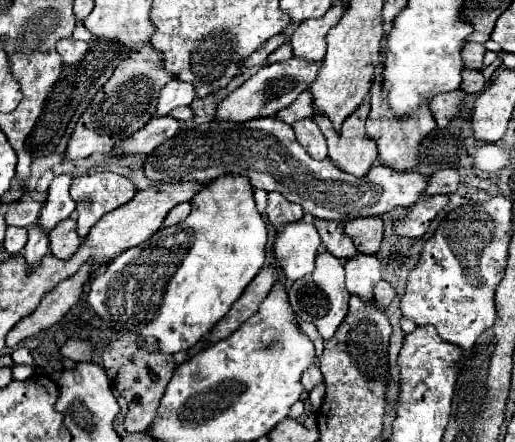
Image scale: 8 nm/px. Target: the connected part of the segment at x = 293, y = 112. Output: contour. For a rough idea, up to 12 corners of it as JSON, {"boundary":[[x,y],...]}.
{"boundary":[[301,92],[277,118],[293,124],[313,116],[313,96]]}

